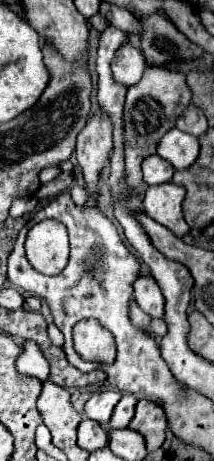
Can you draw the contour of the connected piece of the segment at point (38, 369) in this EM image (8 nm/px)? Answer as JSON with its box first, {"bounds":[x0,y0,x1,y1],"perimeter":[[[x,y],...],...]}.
{"bounds":[16,342,50,382],"perimeter":[[[26,342],[26,344],[24,344],[24,352],[22,352],[22,356],[16,360],[16,368],[18,368],[18,372],[36,376],[36,378],[40,378],[42,382],[50,380],[48,360],[44,358],[42,350],[40,350],[34,342]]]}

